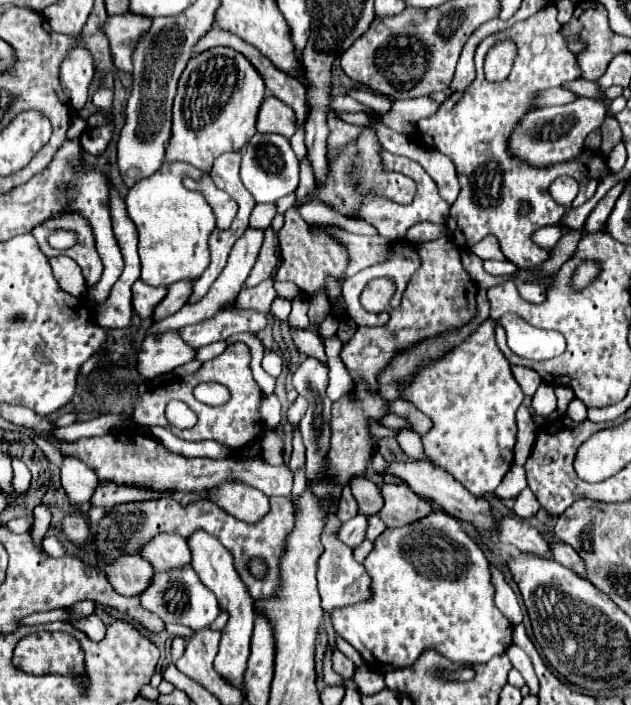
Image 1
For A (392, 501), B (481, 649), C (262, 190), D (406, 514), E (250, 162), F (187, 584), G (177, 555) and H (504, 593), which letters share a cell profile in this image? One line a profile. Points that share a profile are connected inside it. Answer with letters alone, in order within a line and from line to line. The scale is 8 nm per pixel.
A D
B
C E
F
G
H

